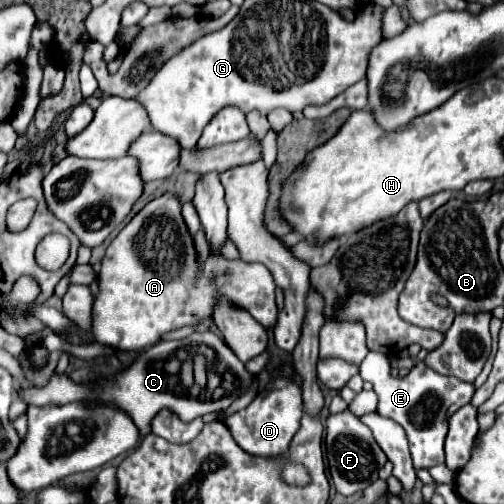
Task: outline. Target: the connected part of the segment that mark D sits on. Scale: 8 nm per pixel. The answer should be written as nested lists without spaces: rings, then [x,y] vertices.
[[[275,379],[271,381],[249,407],[233,413],[225,425],[229,427],[235,443],[255,457],[283,457],[289,451],[289,443],[293,435],[299,431],[299,419],[303,415],[303,399],[301,389],[291,379]]]

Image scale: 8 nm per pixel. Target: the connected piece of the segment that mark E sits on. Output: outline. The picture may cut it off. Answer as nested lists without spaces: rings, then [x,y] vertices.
[[[367,353],[361,363],[361,377],[363,381],[373,383],[373,391],[379,397],[377,413],[381,417],[393,419],[399,423],[409,439],[409,449],[413,455],[415,469],[429,469],[433,465],[443,463],[443,443],[449,429],[449,417],[463,405],[467,405],[475,393],[473,383],[459,381],[457,377],[439,375],[433,369],[425,367],[423,361],[415,361],[413,369],[405,377],[393,377],[389,373],[389,365],[385,355],[381,353]]]

